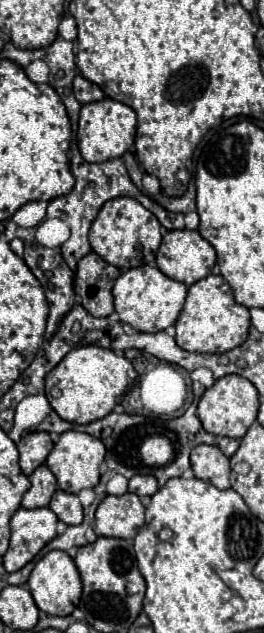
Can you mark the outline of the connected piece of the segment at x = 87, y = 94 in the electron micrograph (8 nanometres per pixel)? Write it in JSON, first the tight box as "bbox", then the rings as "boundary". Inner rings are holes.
{"bbox":[73,75,105,105],"boundary":[[[77,75],[77,77],[73,79],[73,93],[75,93],[75,97],[77,97],[77,101],[79,101],[81,105],[85,105],[85,103],[95,103],[95,101],[101,101],[101,99],[105,97],[103,91],[99,89],[99,85],[87,81],[83,75]]]}

